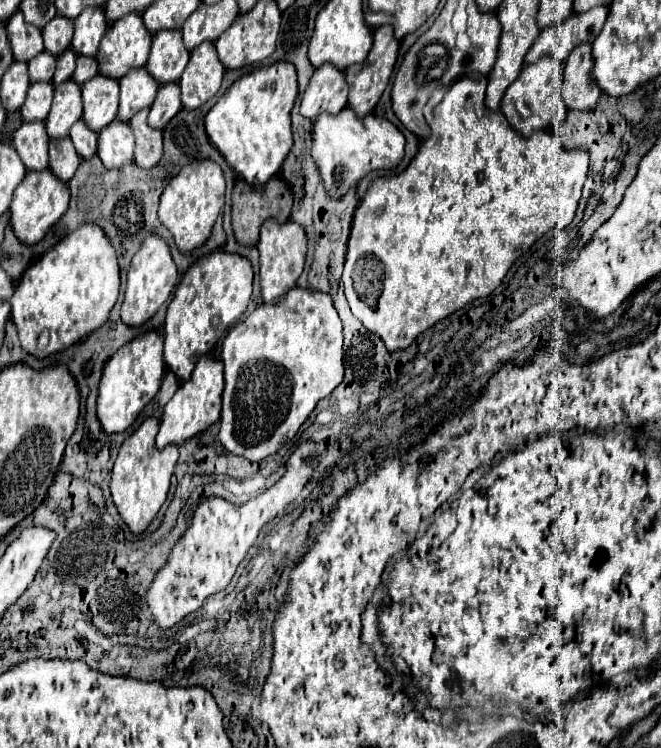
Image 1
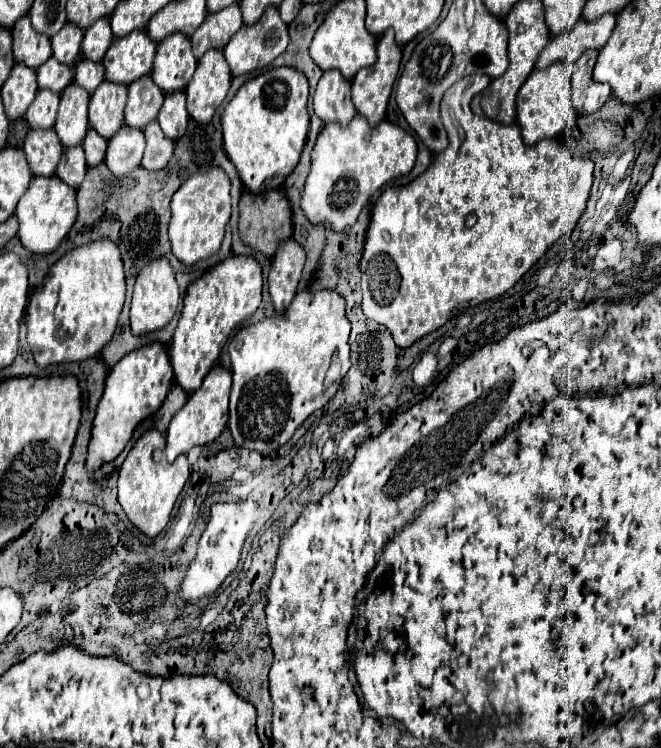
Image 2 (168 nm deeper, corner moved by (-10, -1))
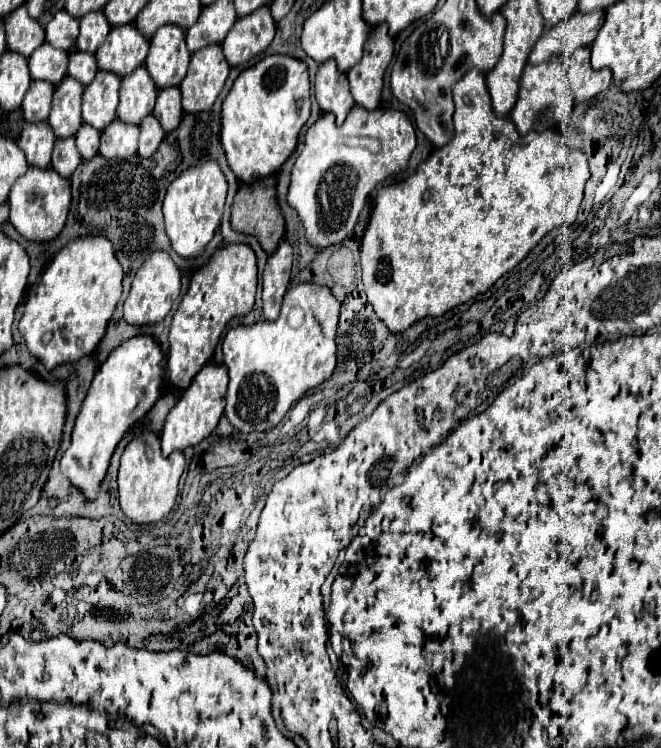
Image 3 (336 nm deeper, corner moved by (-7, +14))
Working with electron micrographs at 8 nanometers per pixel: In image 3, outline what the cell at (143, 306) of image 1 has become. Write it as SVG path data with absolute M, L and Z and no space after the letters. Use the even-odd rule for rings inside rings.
M152 253L150 259L138 269L128 299L124 301L124 321L130 325L150 325L162 321L176 297L180 295L180 271L174 265L174 261L166 253Z

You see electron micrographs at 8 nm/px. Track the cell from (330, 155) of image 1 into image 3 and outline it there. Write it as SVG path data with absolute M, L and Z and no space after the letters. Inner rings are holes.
M354 105L354 109L348 113L346 121L338 127L334 123L334 115L332 113L324 113L308 131L306 131L306 143L302 153L298 155L294 167L292 167L292 177L290 177L290 187L288 187L288 195L286 201L288 205L298 213L304 229L306 229L306 241L320 249L326 249L330 245L336 245L340 241L344 241L356 227L358 215L362 211L362 207L366 205L366 199L370 195L370 191L382 183L384 179L398 175L402 171L406 171L408 161L410 161L410 153L416 147L416 131L412 127L412 121L406 113L402 111L394 111L394 109L362 109L358 105ZM346 135L372 135L378 137L382 141L382 151L380 153L370 153L368 149L362 147L346 147L344 137Z

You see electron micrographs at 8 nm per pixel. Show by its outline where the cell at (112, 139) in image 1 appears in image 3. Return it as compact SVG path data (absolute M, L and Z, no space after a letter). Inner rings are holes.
M114 119L110 127L102 131L100 155L106 159L128 159L136 155L138 149L138 125L122 123Z

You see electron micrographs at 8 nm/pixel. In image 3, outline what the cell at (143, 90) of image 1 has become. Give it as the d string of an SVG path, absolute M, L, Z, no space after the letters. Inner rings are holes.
M144 67L132 71L122 79L120 85L120 105L116 109L116 117L124 123L140 125L142 117L150 115L156 103L158 87L150 79Z

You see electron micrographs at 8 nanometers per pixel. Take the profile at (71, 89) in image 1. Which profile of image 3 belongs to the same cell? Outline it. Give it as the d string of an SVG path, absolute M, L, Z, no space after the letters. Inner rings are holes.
M64 77L62 83L54 89L48 125L52 127L58 139L76 135L76 129L82 125L82 117L80 117L82 91L84 91L84 85L74 77Z

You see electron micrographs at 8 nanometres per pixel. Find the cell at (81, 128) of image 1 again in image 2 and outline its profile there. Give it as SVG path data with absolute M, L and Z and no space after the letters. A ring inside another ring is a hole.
M93 128L87 130L87 136L83 140L83 148L85 148L85 158L87 158L87 166L97 166L99 162L105 160L105 150L107 150L107 140L95 132Z

